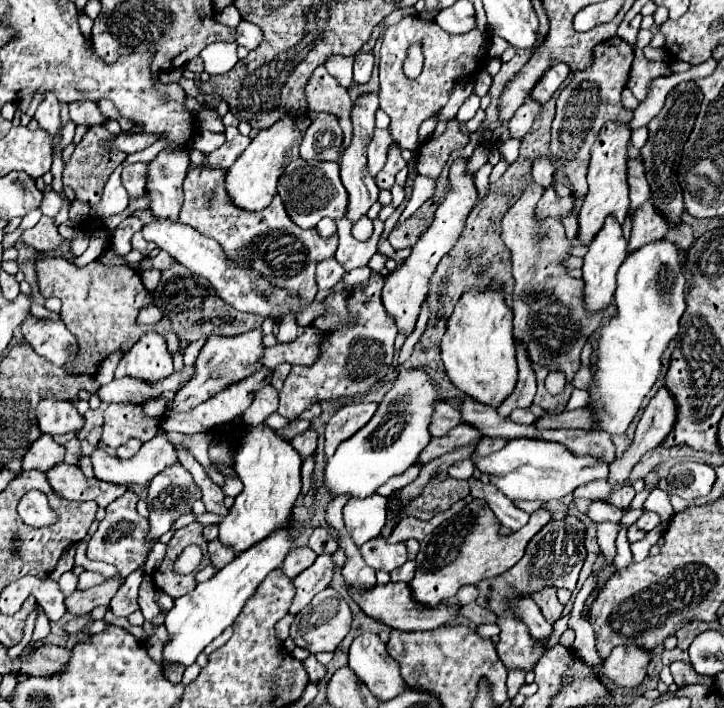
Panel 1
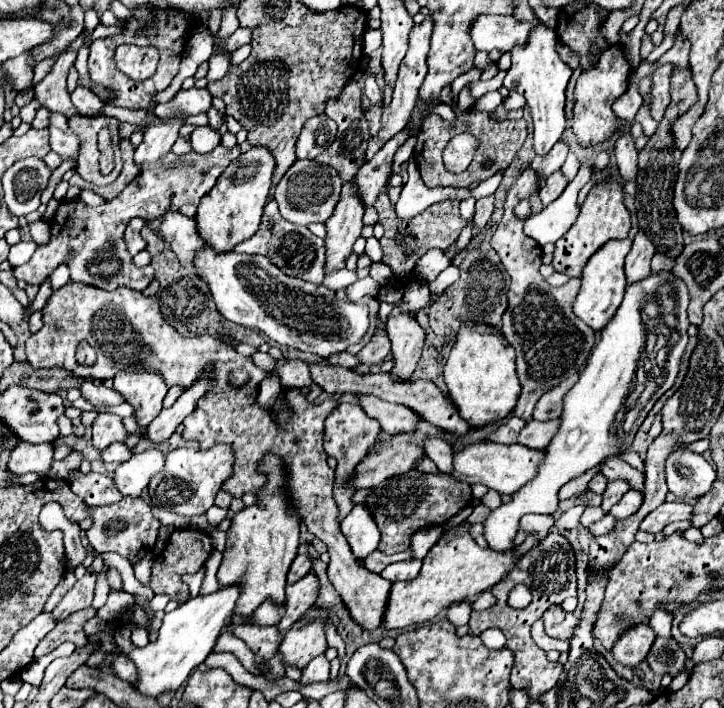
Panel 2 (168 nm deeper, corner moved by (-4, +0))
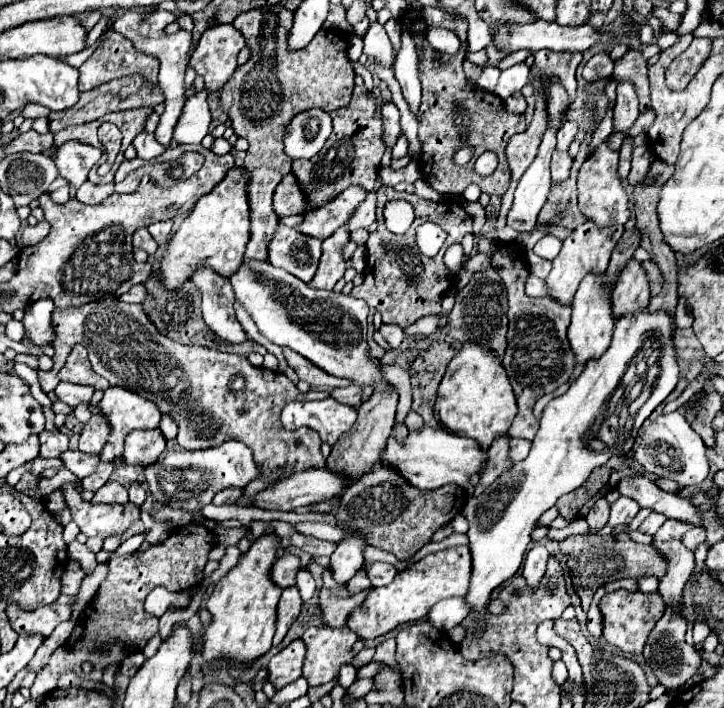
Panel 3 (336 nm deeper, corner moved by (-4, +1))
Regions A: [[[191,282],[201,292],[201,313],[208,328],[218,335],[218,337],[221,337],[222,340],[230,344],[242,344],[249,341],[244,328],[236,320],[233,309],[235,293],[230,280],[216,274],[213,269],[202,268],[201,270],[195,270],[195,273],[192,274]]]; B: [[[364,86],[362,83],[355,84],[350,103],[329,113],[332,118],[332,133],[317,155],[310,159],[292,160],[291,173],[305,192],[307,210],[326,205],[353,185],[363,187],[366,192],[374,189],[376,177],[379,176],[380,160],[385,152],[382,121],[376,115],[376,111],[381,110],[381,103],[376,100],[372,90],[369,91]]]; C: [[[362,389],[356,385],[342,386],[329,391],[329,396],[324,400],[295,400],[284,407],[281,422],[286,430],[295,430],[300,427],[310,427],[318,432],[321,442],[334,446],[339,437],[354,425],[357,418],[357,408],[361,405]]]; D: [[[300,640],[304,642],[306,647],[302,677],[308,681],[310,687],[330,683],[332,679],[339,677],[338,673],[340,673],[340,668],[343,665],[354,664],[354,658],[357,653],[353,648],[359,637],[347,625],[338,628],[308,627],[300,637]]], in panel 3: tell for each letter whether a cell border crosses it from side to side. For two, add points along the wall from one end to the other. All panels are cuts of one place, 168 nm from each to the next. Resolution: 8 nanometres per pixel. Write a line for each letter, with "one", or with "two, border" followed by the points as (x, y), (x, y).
A: one
B: one
C: two, border (328, 396), (342, 403), (356, 408)
D: one

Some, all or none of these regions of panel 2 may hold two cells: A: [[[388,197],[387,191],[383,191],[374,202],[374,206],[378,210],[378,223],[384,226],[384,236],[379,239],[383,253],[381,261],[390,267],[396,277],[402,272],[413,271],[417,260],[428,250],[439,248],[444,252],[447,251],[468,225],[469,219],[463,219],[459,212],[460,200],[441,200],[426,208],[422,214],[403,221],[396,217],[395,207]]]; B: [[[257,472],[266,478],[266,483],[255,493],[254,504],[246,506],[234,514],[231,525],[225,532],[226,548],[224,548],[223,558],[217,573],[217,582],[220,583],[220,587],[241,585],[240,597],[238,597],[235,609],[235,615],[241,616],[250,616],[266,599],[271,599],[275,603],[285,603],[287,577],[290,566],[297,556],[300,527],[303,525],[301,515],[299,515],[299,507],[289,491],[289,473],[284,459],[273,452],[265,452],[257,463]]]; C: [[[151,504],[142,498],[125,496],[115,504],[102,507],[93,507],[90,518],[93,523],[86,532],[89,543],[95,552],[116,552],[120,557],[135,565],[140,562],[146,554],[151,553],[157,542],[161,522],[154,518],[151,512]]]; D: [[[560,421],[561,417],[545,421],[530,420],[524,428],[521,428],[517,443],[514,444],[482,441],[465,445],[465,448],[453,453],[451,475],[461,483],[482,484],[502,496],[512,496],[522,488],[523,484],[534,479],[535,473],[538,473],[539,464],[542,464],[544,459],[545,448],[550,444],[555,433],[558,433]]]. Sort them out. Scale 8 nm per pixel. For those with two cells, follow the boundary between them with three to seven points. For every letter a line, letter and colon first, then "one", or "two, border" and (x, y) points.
A: one
B: one
C: one
D: two, border (517, 443), (531, 447), (544, 449)

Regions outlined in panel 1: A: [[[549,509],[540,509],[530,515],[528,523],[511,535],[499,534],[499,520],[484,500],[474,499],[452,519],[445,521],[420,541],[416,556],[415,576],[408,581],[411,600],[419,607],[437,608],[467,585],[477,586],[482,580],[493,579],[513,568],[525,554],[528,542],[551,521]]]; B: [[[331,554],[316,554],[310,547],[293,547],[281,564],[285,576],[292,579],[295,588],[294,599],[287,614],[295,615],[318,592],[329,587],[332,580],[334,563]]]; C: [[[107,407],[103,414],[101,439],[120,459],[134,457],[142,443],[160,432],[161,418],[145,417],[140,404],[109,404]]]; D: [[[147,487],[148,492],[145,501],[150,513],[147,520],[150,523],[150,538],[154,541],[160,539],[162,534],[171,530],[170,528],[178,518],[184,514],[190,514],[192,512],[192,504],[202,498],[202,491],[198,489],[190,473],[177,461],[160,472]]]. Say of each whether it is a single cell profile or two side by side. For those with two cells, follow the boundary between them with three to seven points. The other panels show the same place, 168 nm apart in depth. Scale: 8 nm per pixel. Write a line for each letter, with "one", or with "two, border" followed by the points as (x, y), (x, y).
A: one
B: two, border (319, 555), (306, 567), (292, 579)
C: two, border (142, 442), (139, 439), (131, 438), (112, 450)
D: one

